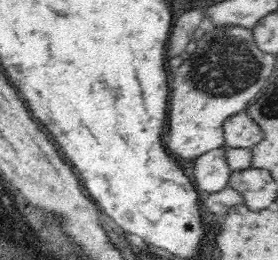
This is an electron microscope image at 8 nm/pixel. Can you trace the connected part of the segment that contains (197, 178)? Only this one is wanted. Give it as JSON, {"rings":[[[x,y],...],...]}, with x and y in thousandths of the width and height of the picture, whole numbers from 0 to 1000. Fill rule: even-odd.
{"rings":[[[809,565],[755,577],[698,615],[691,692],[712,738],[766,746],[820,715],[835,654],[809,619]]]}

